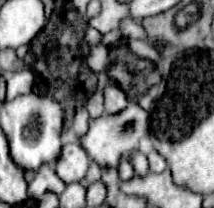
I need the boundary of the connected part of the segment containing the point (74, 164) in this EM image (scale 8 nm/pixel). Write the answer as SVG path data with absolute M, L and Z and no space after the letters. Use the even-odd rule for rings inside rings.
M66 143L62 147L62 157L56 163L56 175L68 185L82 181L86 177L90 165L90 157L80 143Z

